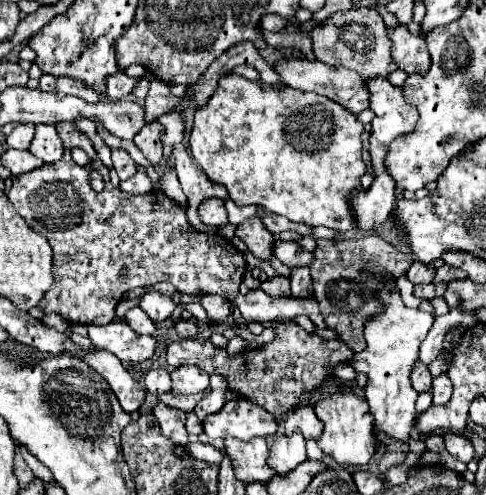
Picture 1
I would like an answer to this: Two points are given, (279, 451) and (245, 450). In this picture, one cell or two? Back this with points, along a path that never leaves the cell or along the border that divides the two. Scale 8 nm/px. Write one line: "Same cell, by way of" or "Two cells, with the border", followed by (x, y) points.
Two cells, with the border (270, 441), (267, 462), (268, 465), (270, 465), (270, 467), (273, 467), (276, 470), (277, 474)

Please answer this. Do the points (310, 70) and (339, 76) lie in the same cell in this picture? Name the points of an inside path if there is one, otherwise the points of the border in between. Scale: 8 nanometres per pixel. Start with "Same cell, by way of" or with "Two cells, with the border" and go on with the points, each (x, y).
Same cell, by way of (325, 74)

